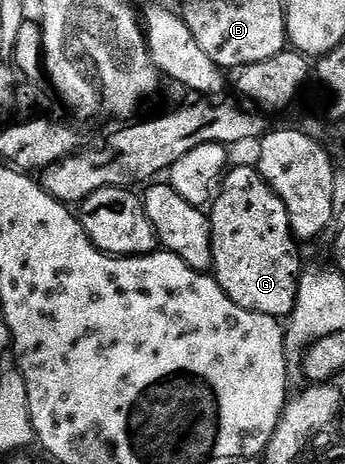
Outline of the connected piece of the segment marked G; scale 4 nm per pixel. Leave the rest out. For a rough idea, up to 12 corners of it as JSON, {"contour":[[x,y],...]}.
{"contour":[[257,167],[208,208],[212,275],[244,310],[289,317],[294,231]]}

